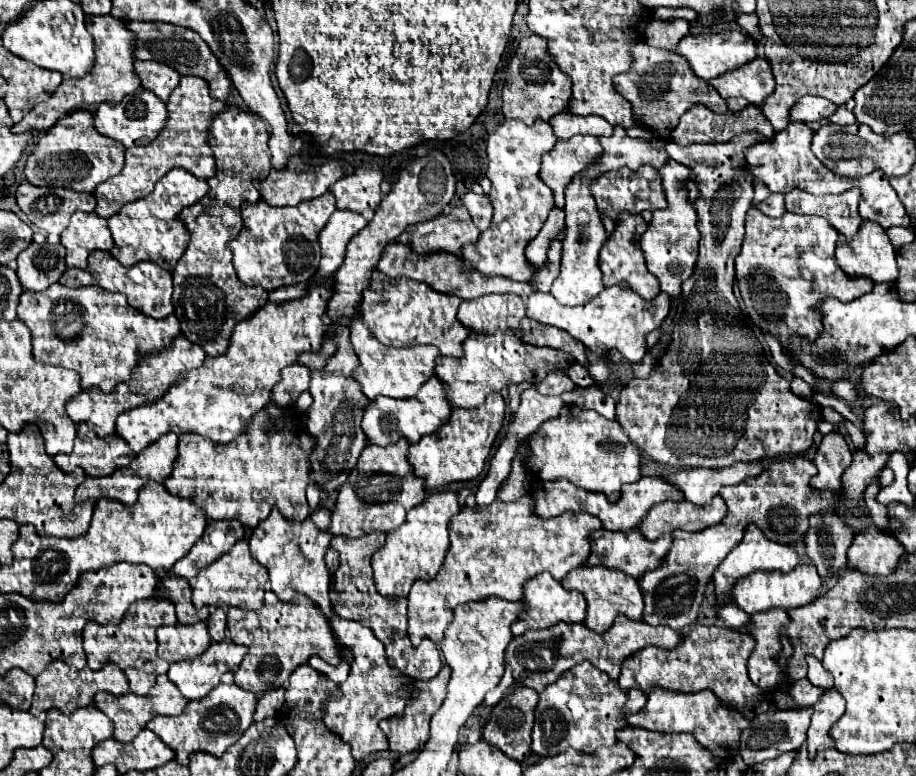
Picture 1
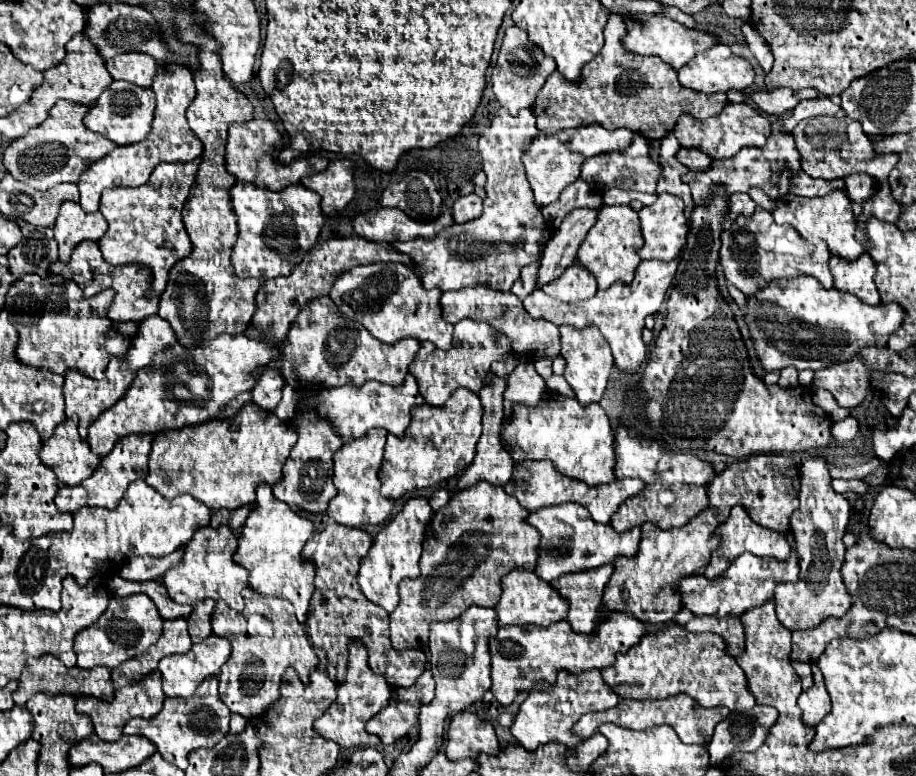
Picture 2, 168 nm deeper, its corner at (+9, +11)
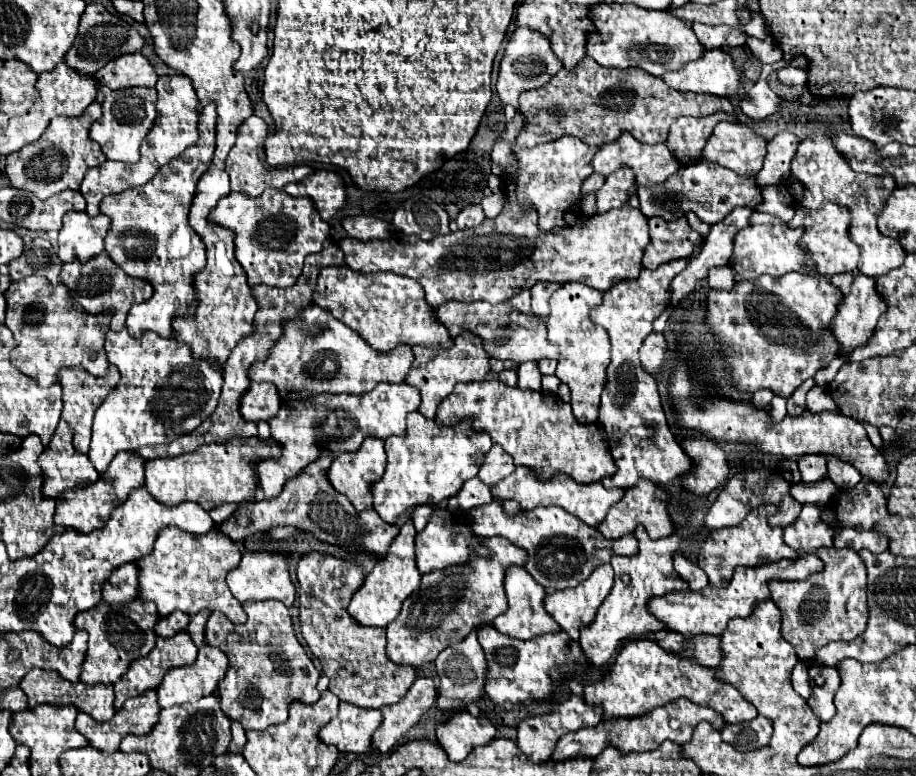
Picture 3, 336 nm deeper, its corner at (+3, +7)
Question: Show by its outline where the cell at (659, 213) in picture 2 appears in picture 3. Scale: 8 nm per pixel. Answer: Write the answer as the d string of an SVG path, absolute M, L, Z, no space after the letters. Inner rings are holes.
M651 218L649 236L651 244L643 252L643 266L651 270L663 262L691 256L695 246L701 242L699 232L695 232L685 218L679 218L675 222Z

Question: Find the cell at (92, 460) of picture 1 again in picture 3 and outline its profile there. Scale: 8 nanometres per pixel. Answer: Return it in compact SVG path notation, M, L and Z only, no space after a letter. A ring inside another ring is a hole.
M47 446L39 456L39 466L45 478L43 494L49 498L57 498L67 488L81 488L99 480L99 474L91 466L87 454L77 452L73 446L63 450Z

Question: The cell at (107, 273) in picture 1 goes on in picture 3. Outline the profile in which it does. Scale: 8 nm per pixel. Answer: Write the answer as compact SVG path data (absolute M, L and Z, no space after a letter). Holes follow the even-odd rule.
M105 252L97 254L95 258L91 258L91 260L85 262L85 264L81 264L81 262L63 264L61 282L71 290L71 298L73 298L79 306L83 306L85 312L97 314L97 312L113 310L111 330L121 330L121 328L123 328L123 320L127 318L127 312L129 312L129 306L131 306L131 304L143 302L143 300L151 298L151 294L153 294L153 286L151 286L149 282L127 276Z

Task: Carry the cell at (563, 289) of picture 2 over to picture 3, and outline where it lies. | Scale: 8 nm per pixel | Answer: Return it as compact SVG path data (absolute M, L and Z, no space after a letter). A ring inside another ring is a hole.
M567 282L559 290L553 292L547 318L549 342L559 346L559 366L557 378L571 388L571 406L573 414L579 422L591 424L597 422L599 416L599 400L603 392L603 382L607 382L607 366L610 364L611 344L607 331L600 325L589 320L589 310L601 304L601 292L583 286L579 282Z

